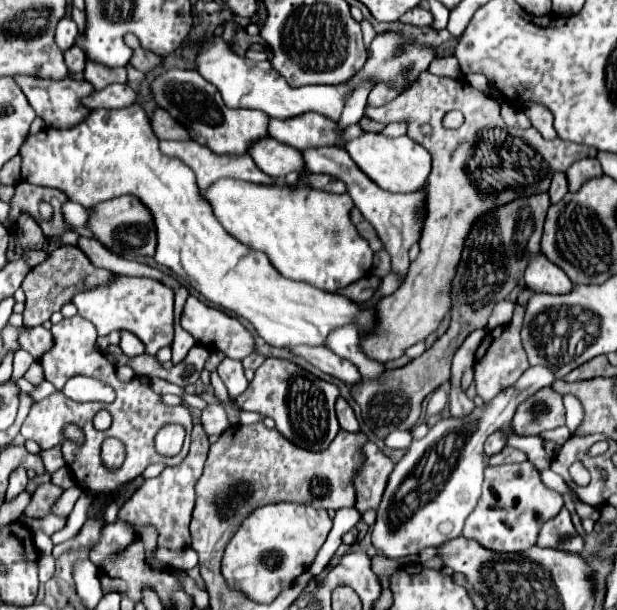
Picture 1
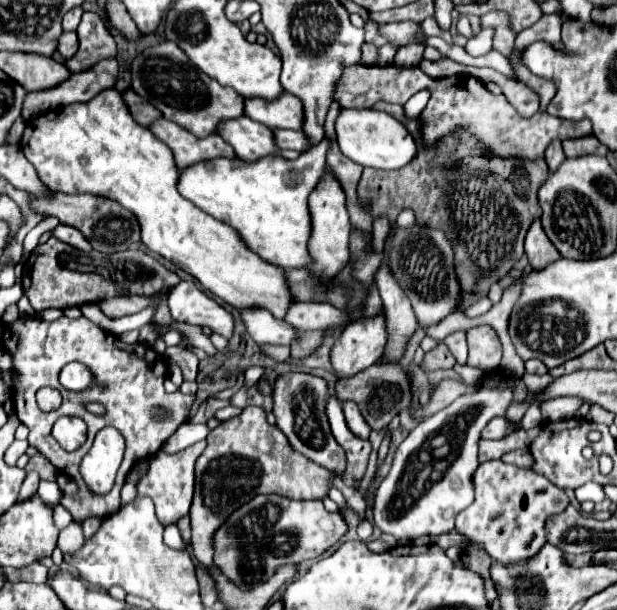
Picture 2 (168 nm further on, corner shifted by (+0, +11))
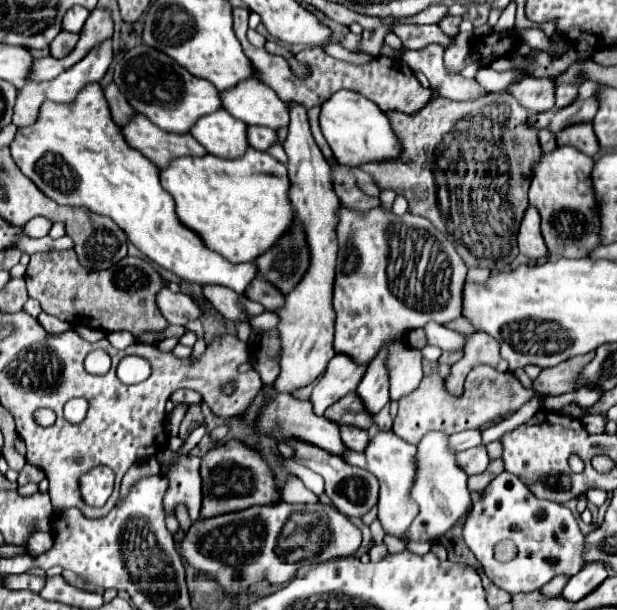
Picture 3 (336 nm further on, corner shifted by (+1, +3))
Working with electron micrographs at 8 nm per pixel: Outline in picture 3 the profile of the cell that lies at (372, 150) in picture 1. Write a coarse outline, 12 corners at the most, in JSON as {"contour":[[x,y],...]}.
{"contour":[[341,90],[321,132],[343,166],[395,162],[403,146],[385,112]]}

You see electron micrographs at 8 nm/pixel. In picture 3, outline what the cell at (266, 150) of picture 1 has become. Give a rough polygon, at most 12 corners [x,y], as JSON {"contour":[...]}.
{"contour":[[229,112],[203,116],[189,132],[209,154],[241,158],[247,124]]}

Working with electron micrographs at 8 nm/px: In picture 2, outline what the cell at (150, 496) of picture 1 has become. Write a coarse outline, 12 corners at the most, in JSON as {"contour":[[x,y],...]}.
{"contour":[[206,442],[160,450],[138,484],[164,526],[188,514]]}

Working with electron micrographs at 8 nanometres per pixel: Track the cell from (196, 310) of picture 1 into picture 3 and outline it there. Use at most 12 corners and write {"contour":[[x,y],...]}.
{"contour":[[167,286],[157,306],[169,324],[185,326],[203,316],[189,294]]}

